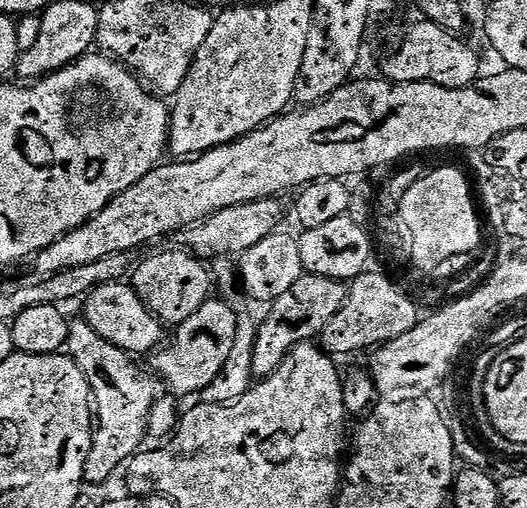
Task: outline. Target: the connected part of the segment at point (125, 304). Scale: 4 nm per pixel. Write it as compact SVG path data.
M128 282L104 283L94 287L88 295L84 296L84 303L84 322L89 323L91 329L95 329L99 337L103 337L103 341L111 341L119 349L129 352L134 357L140 357L144 351L149 353L162 346L161 320L150 311L149 306L138 297Z

